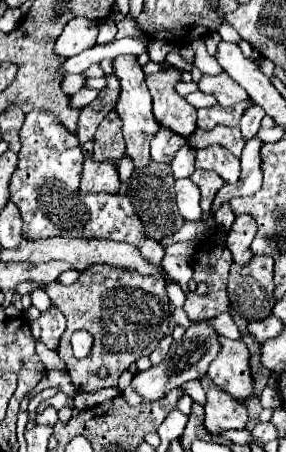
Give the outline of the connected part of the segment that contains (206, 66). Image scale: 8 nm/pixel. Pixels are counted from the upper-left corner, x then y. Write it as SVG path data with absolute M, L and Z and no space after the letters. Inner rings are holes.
M203 38L190 42L190 46L195 51L195 65L203 74L218 75L224 71L215 57L207 53Z

